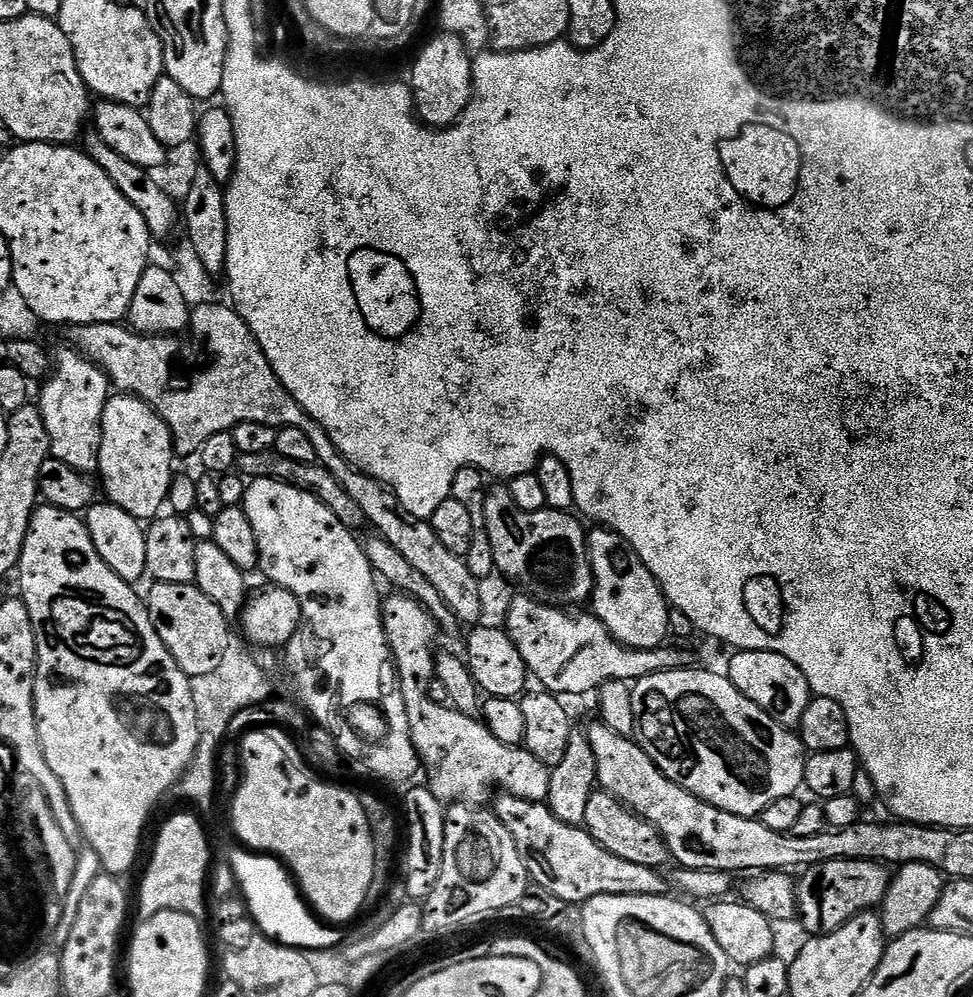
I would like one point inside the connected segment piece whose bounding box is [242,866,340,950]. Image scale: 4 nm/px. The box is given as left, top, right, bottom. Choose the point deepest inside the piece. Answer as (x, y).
(275, 903)

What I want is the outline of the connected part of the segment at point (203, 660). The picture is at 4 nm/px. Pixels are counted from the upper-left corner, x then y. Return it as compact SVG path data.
M156 582L151 586L153 588L149 590L148 596L146 592L150 622L154 622L154 630L158 630L158 638L162 638L162 642L166 646L166 650L170 650L174 662L178 662L178 666L189 678L211 674L214 670L218 670L222 658L226 658L226 650L230 650L230 646L234 643L234 636L228 629L229 617L224 616L222 610L218 610L218 606L214 606L214 602L210 602L210 598L206 598L206 594L202 594L202 590L197 588L195 584L161 584Z

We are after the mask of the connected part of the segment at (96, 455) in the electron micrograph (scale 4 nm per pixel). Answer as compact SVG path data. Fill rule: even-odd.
M71 346L54 352L54 367L43 381L38 407L46 422L52 447L51 459L66 462L74 470L92 474L100 467L102 446L102 410L110 395L110 381L93 360Z

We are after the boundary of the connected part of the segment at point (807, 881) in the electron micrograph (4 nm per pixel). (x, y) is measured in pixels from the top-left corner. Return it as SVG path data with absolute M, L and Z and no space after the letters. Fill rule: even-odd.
M831 860L815 864L813 868L803 869L796 885L796 915L798 924L808 931L809 937L825 936L850 922L861 912L879 909L888 889L890 872L885 865L875 864L869 860Z

